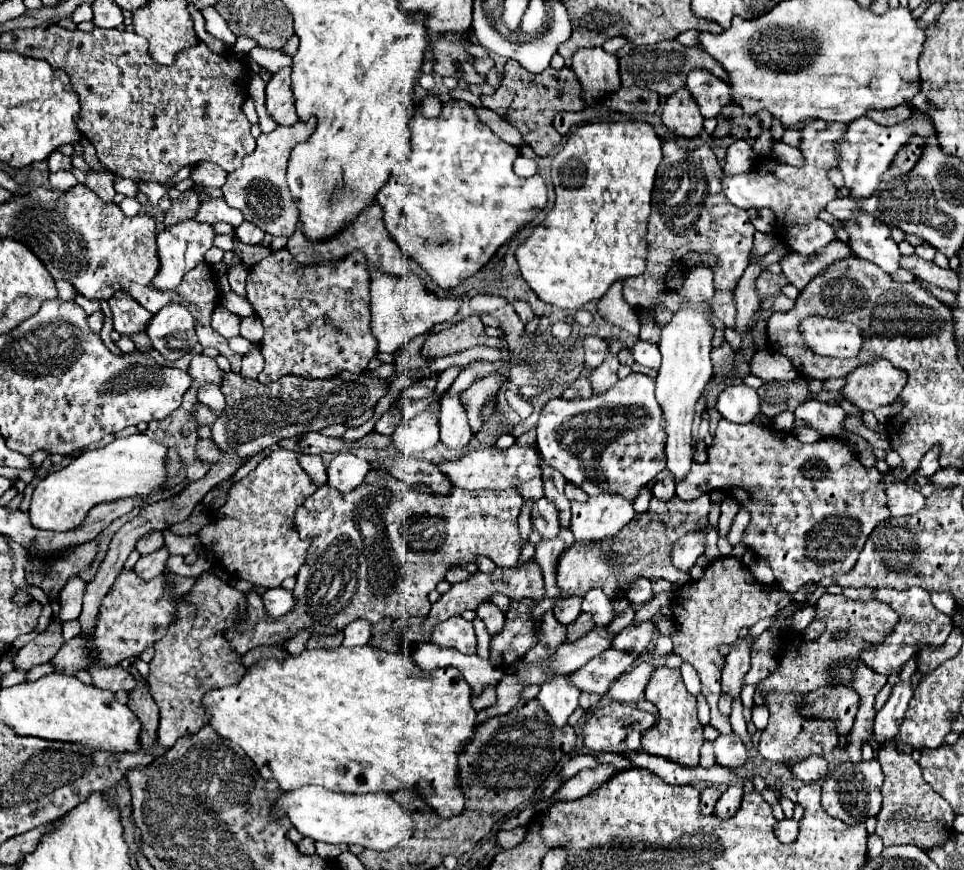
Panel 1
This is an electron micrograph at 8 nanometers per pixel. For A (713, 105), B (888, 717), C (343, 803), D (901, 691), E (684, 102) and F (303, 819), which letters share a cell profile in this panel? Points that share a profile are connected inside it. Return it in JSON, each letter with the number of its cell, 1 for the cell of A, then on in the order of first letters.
{"A":1,"B":2,"C":3,"D":2,"E":4,"F":3}

